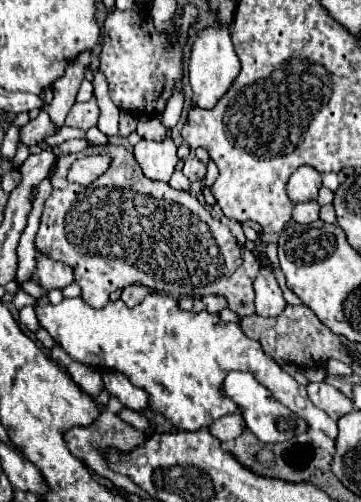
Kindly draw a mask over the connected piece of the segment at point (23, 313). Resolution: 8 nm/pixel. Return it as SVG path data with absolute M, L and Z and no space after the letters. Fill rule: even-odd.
M26 305L20 309L20 321L34 333L38 329L38 319L36 319L36 311L32 305Z

